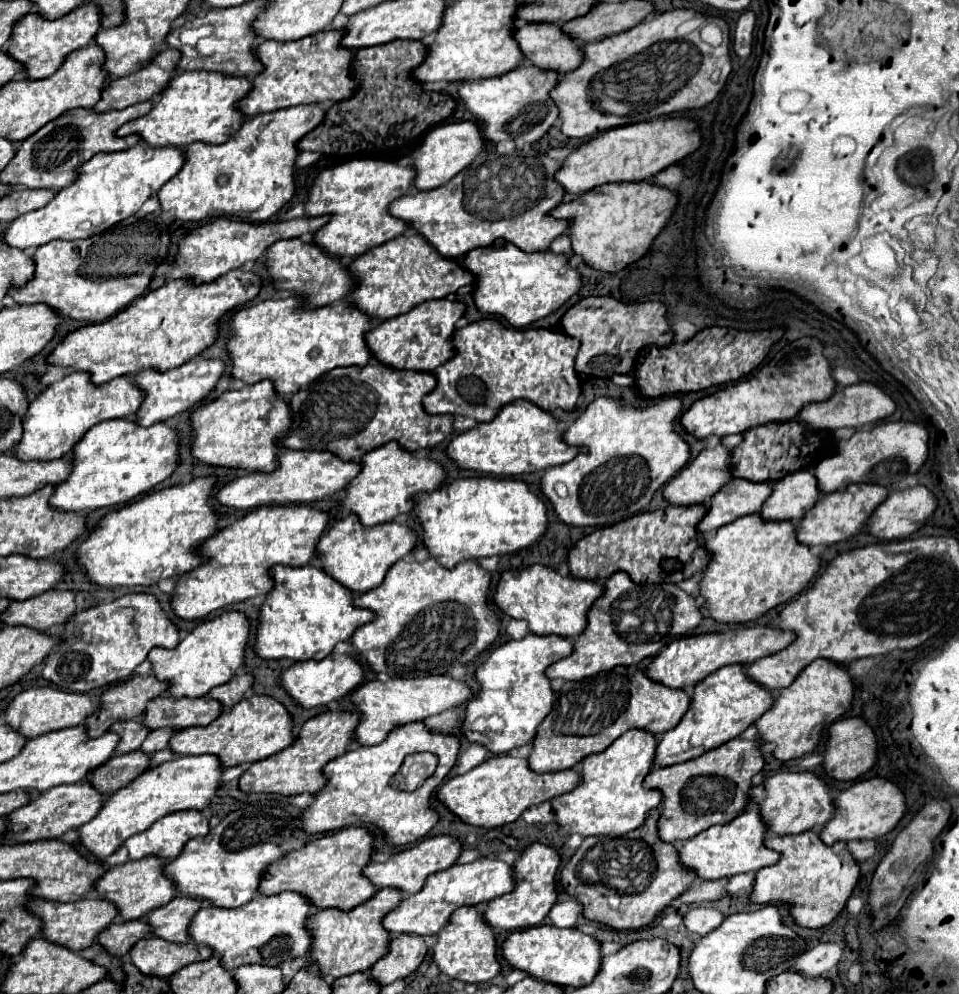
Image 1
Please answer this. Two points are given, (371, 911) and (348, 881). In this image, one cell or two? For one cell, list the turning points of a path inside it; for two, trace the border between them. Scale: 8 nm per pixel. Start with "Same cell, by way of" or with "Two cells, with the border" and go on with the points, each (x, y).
Two cells, with the border (317, 909), (337, 908), (343, 911), (350, 911), (353, 907), (372, 899), (378, 889)

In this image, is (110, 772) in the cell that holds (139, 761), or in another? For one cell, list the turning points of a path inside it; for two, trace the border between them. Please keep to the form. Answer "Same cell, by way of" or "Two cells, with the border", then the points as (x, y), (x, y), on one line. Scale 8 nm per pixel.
Same cell, by way of (112, 765)

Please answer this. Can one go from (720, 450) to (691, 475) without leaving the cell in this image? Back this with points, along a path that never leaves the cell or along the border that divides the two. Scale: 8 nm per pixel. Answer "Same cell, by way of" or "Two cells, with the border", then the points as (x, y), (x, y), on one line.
Same cell, by way of (695, 469)

